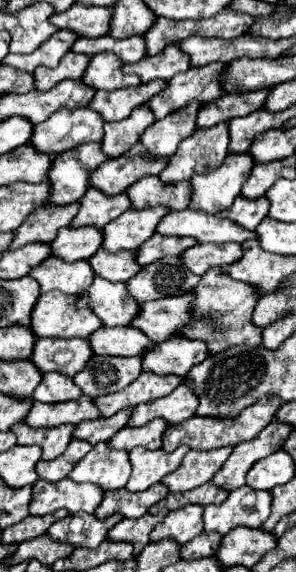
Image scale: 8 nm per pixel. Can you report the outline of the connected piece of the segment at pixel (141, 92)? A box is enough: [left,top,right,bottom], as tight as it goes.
[88,81,166,121]

